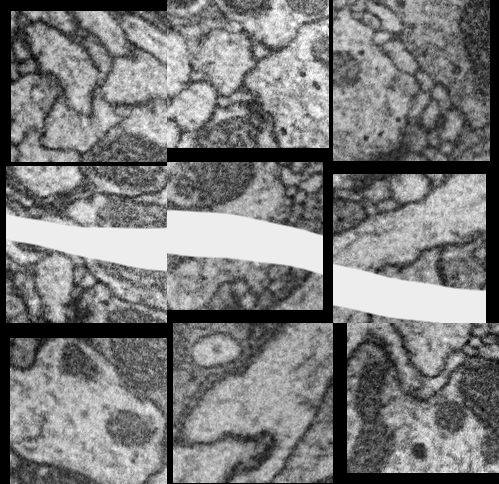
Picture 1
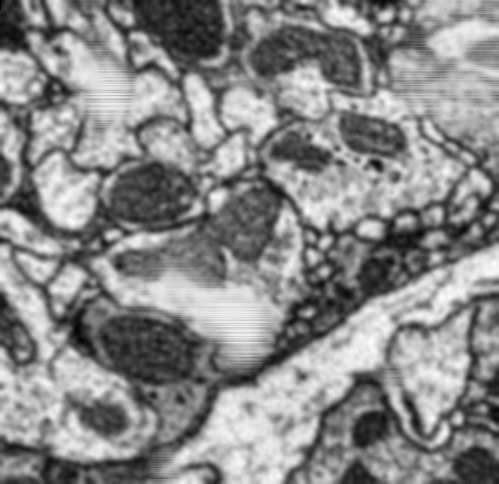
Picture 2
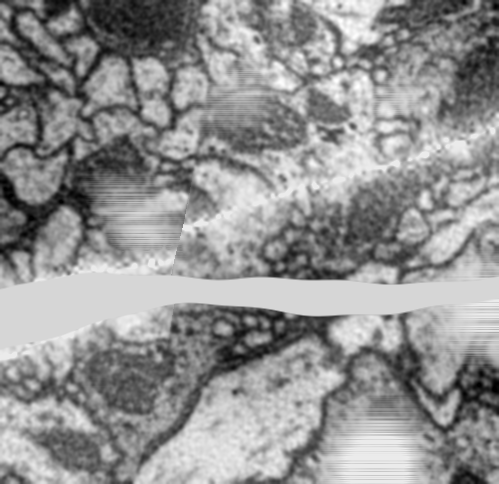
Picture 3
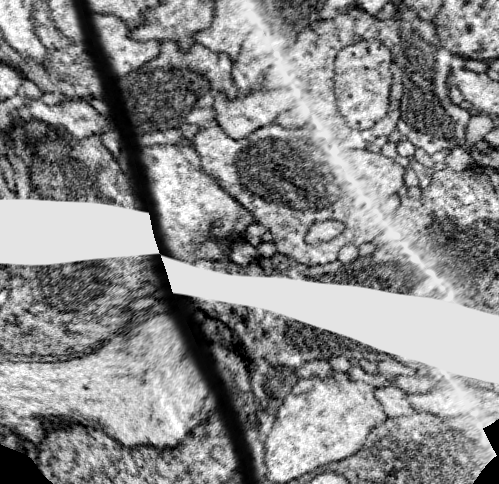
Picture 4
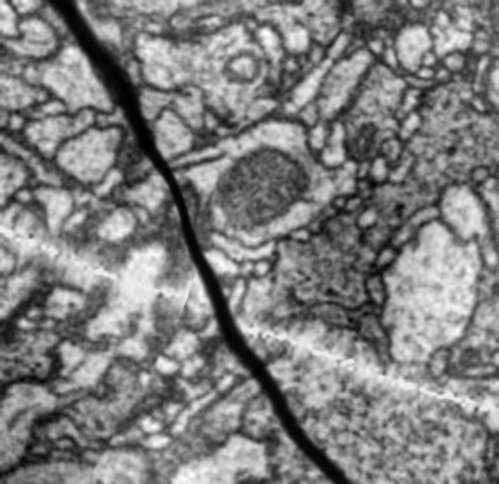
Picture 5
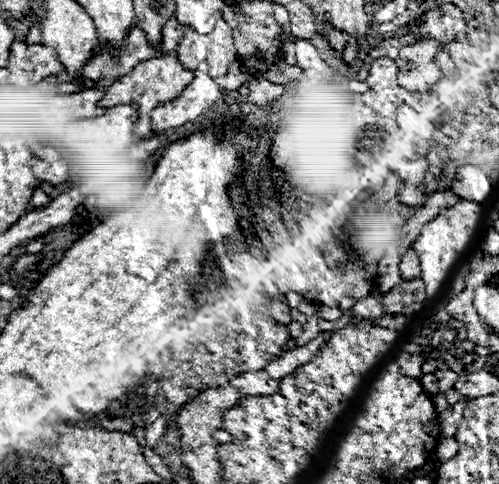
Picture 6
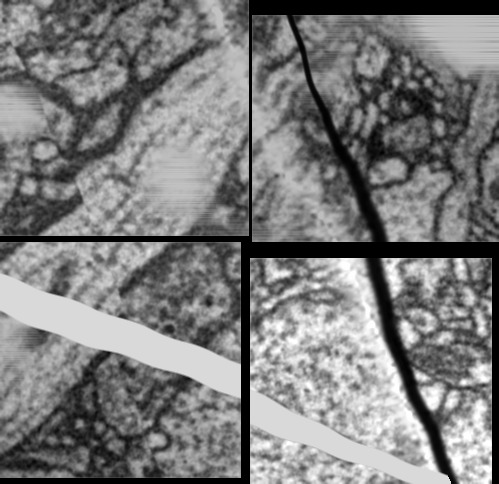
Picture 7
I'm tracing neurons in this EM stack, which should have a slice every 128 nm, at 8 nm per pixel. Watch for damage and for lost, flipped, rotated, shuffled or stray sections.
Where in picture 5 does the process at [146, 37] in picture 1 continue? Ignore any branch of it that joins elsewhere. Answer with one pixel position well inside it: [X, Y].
[39, 42]

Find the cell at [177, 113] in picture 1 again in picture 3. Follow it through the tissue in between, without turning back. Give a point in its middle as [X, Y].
[184, 140]

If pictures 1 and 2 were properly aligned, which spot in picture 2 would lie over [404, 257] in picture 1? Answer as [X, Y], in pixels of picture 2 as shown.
[423, 330]

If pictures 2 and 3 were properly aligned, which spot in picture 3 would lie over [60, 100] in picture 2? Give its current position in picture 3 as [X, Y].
[10, 111]

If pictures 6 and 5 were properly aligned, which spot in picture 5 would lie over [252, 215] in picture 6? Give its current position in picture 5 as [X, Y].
[243, 227]

